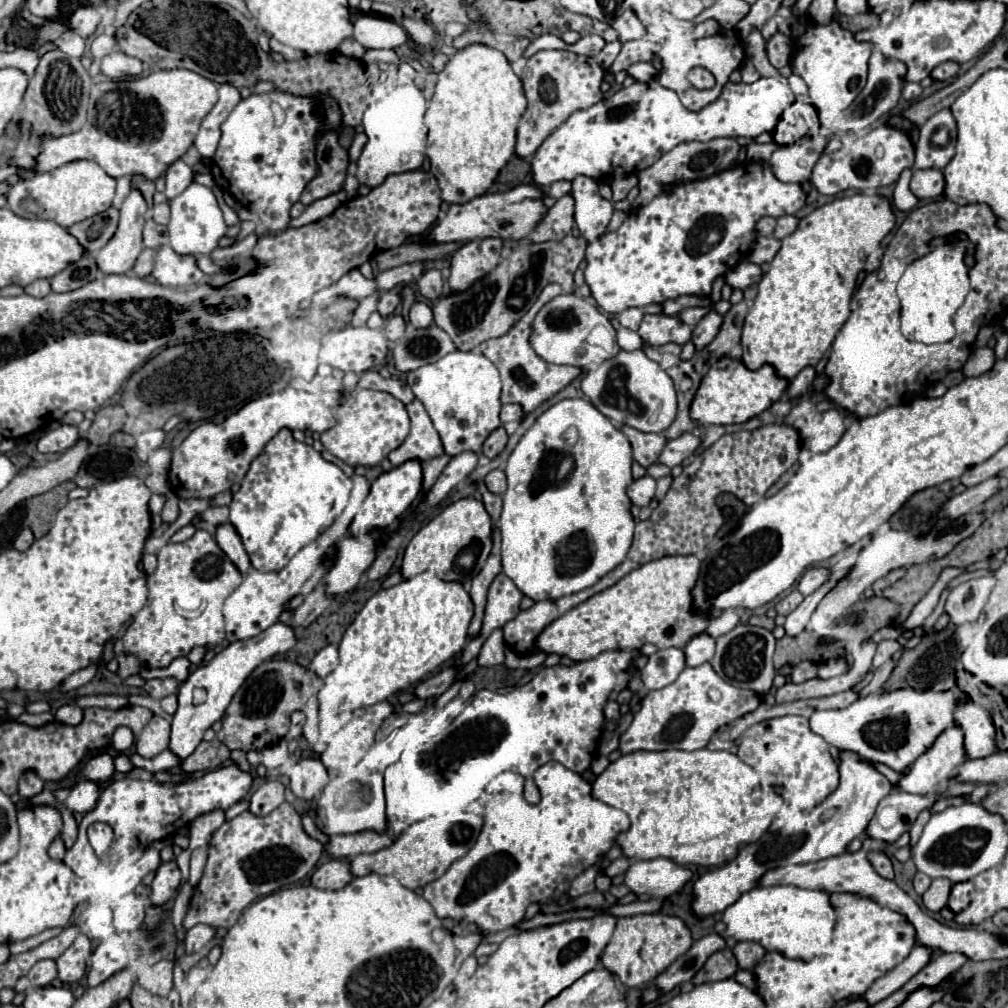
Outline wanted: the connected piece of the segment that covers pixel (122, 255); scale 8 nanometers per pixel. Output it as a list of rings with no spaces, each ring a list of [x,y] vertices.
[[[131,190],[121,204],[121,220],[115,236],[103,246],[95,262],[103,274],[125,274],[133,268],[143,250],[141,230],[145,222],[147,204],[137,190]]]

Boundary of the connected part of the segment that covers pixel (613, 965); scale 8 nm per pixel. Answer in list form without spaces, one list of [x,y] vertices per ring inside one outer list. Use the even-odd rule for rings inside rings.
[[[639,914],[631,918],[619,918],[615,934],[601,958],[603,966],[621,976],[621,982],[629,988],[655,980],[673,960],[687,952],[693,944],[691,932],[685,922],[669,914]]]

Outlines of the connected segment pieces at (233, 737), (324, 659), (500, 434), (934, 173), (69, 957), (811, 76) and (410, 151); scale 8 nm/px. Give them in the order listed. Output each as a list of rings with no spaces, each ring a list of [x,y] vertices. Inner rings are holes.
[[[269,660],[251,672],[245,684],[233,696],[225,716],[221,718],[223,726],[217,732],[217,738],[229,750],[261,750],[281,740],[289,732],[289,716],[295,710],[305,712],[305,732],[307,740],[313,740],[317,734],[317,690],[319,680],[309,670],[289,660]]]
[[[329,644],[329,646],[325,646],[323,650],[317,652],[317,656],[315,656],[313,662],[311,662],[311,670],[323,680],[323,678],[337,666],[337,662],[339,662],[337,646]]]
[[[499,426],[499,428],[493,430],[493,432],[489,434],[489,438],[483,442],[483,454],[485,454],[487,458],[495,458],[495,456],[505,448],[505,444],[507,444],[507,434],[505,434],[505,428]]]
[[[915,170],[913,178],[911,178],[911,192],[919,198],[919,200],[931,200],[931,198],[939,198],[943,194],[945,188],[945,180],[941,170]]]
[[[79,936],[59,958],[57,958],[57,968],[59,968],[59,980],[65,984],[79,982],[85,974],[87,962],[91,956],[91,942],[87,936]]]
[[[837,20],[829,26],[809,26],[807,32],[797,38],[797,54],[793,56],[793,72],[799,74],[807,86],[815,106],[849,106],[865,86],[867,60],[871,56],[871,44],[857,42],[849,30],[843,30]]]
[[[391,82],[387,94],[371,102],[371,106],[363,112],[363,132],[367,134],[367,144],[363,146],[363,152],[357,160],[357,166],[359,166],[357,180],[361,184],[375,188],[389,174],[399,174],[399,172],[421,168],[425,160],[425,138],[427,138],[427,126],[423,124],[425,102],[427,100],[419,84],[415,82],[393,84]],[[385,104],[395,106],[395,108],[385,108]]]

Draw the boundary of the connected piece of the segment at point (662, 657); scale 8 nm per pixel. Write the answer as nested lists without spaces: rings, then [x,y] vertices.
[[[665,648],[657,650],[649,656],[645,668],[641,670],[641,678],[647,690],[659,690],[667,684],[675,682],[681,670],[685,668],[685,656],[679,648]]]

